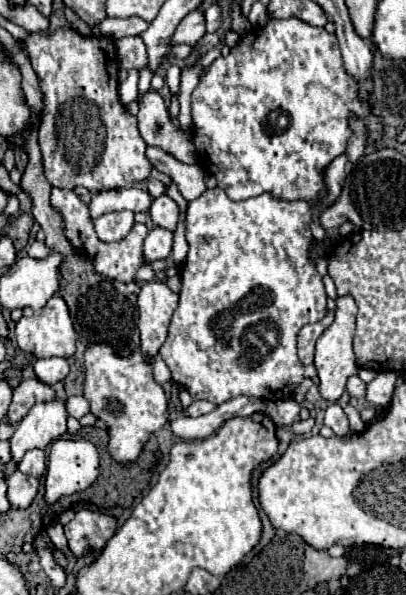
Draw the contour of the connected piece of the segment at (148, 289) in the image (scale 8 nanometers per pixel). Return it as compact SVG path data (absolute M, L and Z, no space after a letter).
M146 282L138 294L138 330L142 350L154 358L166 340L168 324L178 308L178 294L164 282Z

